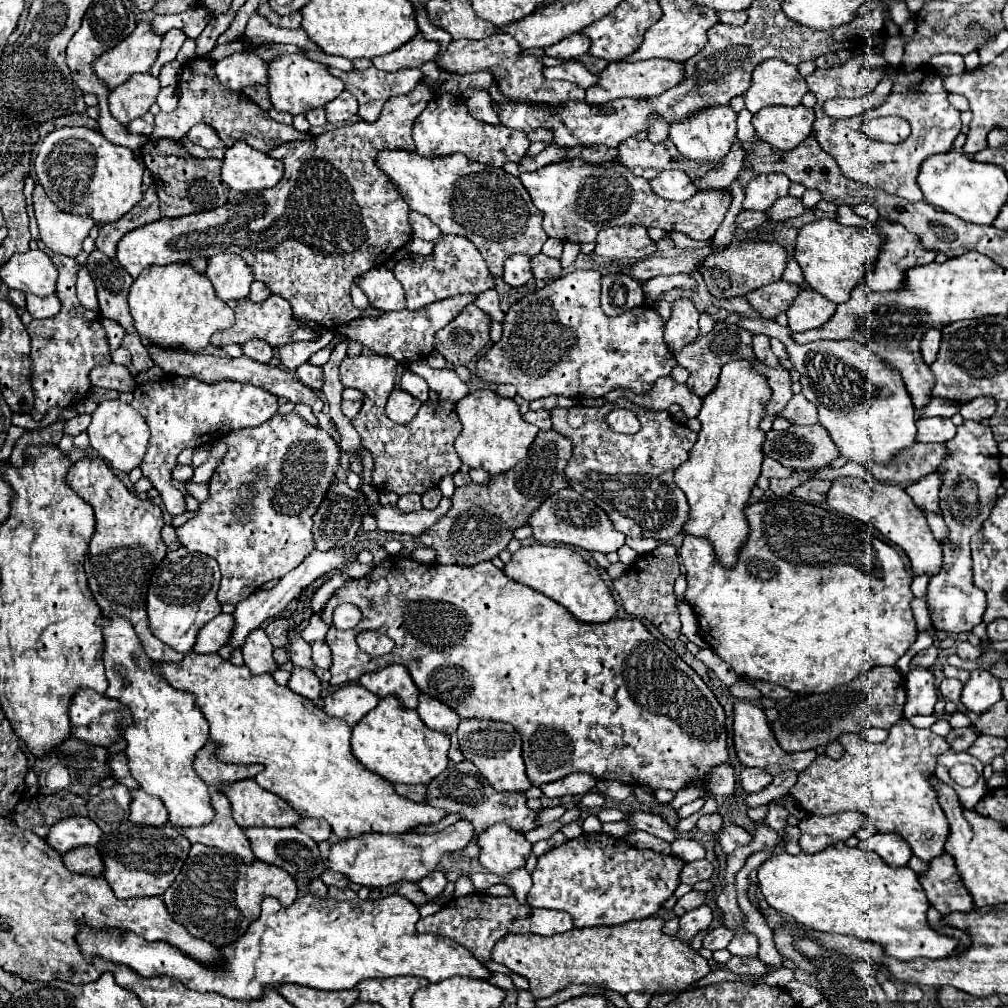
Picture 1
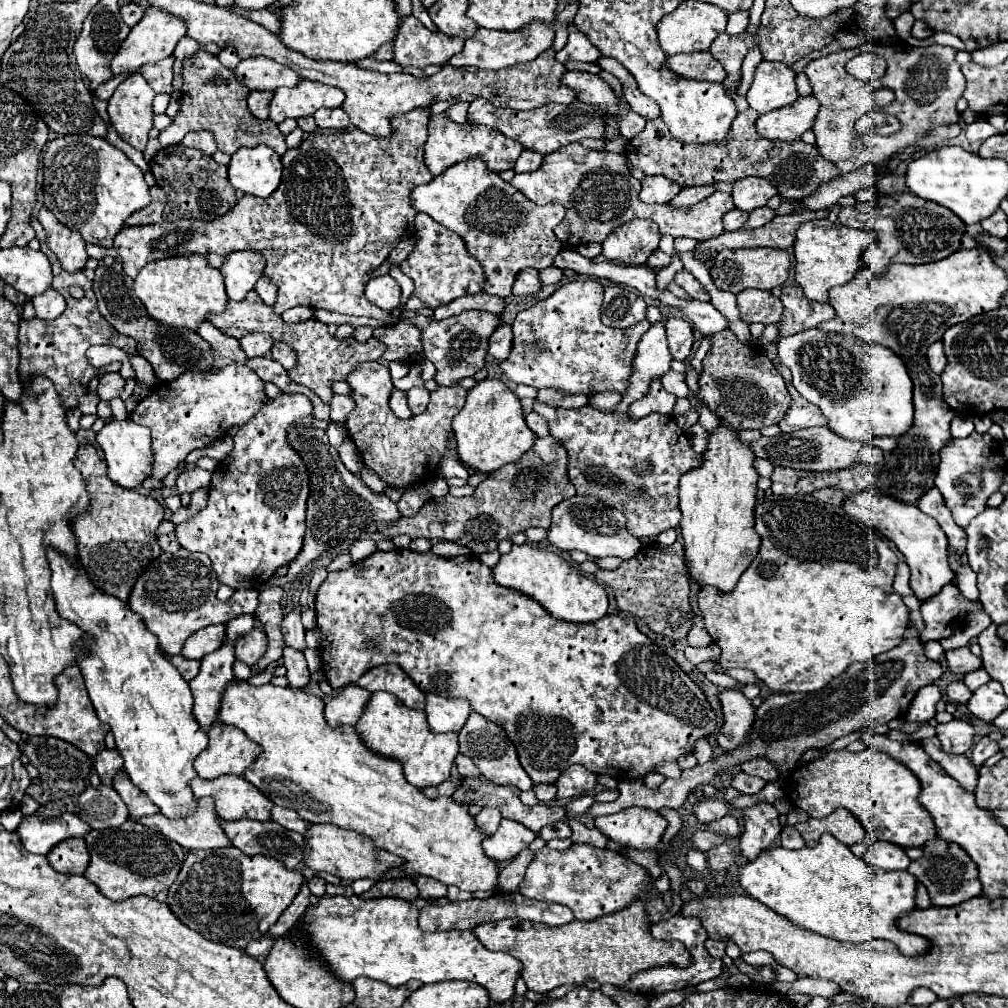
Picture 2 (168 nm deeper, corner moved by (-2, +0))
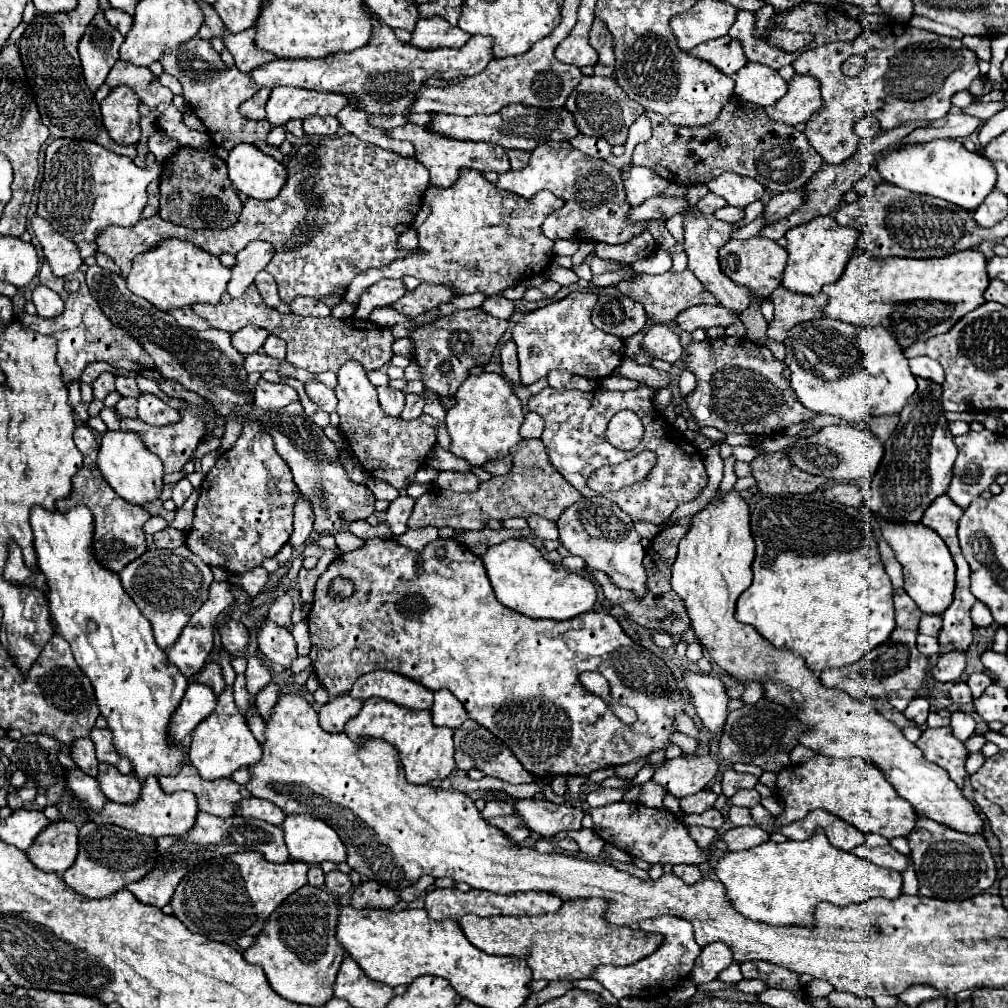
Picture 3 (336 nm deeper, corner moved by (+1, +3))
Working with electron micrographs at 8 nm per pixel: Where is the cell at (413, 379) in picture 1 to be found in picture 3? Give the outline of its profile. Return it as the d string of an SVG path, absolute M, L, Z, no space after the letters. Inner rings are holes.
M406 394L406 406L402 410L402 418L404 420L412 420L412 418L418 418L424 410L424 404L426 404L426 398L424 396L418 396L418 394Z

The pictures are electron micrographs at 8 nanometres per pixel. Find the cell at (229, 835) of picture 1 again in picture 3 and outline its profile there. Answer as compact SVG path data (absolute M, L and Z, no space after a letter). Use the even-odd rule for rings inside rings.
M148 778L146 786L142 786L142 794L140 794L140 802L136 804L116 804L116 802L108 802L104 806L102 812L96 812L92 816L92 822L100 822L100 824L116 824L146 836L184 836L188 834L194 824L196 824L196 816L198 816L198 800L192 792L174 792L174 794L166 794L160 784L158 778Z

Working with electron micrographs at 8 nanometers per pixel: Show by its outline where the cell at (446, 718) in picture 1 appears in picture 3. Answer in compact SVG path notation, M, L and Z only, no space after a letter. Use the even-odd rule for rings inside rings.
M446 688L434 692L434 704L432 704L432 718L436 726L448 726L458 728L468 718L464 706L460 700Z

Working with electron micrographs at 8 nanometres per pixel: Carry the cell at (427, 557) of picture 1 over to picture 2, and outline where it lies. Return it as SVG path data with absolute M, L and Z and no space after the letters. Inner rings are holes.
M435 541L431 547L431 553L441 555L441 557L455 557L455 555L463 555L463 553L471 553L469 547L451 543L451 541Z

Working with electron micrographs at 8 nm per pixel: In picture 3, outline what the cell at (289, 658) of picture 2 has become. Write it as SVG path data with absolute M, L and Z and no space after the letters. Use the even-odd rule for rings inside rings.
M266 620L258 632L258 644L260 652L272 660L282 664L286 670L292 666L292 662L298 658L296 642L288 630L280 630L274 622Z

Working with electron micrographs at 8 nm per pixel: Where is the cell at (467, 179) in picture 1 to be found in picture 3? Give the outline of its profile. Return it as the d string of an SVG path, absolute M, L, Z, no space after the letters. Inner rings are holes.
M460 170L458 180L450 188L430 186L424 202L430 206L430 214L418 228L420 252L356 276L344 294L348 304L356 304L370 284L382 278L402 276L414 276L422 282L450 282L456 294L502 294L506 288L544 272L552 262L554 242L542 234L542 222L548 214L564 206L564 200L552 192L544 190L526 200L500 190L478 170Z

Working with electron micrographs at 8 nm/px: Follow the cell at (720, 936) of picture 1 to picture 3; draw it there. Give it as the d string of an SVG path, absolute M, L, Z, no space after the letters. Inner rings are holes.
M722 942L708 944L708 946L702 948L702 954L696 958L696 964L694 964L690 978L696 984L712 982L730 964L732 964L732 952L728 950L728 946L724 946Z

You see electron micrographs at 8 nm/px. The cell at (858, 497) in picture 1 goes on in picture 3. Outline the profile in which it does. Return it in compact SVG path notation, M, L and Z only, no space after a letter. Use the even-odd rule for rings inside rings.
M878 518L884 540L896 552L898 562L904 568L904 590L916 602L916 606L926 614L942 614L952 602L954 592L954 560L944 546L944 540L922 522L888 522Z

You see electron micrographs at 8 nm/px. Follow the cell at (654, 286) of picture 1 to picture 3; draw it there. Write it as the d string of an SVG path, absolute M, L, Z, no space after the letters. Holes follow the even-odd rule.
M690 270L676 272L676 274L672 274L672 272L660 275L636 274L630 280L618 282L618 290L628 294L630 298L634 298L636 302L640 302L644 306L648 318L654 322L670 322L682 310L692 308L696 304L718 304L718 300L700 284L700 280L696 280L696 276Z

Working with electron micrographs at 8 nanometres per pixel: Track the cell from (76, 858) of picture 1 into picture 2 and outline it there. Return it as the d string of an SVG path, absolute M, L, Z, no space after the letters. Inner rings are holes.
M71 837L71 841L61 841L55 845L51 855L47 855L49 865L61 873L83 875L89 863L89 853L81 837Z

